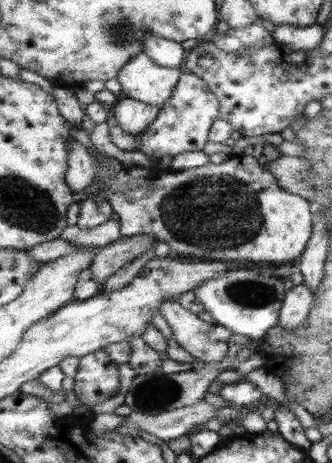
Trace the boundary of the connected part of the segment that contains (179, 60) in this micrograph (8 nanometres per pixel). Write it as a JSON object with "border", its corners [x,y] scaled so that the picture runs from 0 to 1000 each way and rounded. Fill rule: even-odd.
{"border":[[[443,71],[440,110],[479,140],[497,145],[545,147],[563,132],[566,112],[554,97],[518,84]]]}

